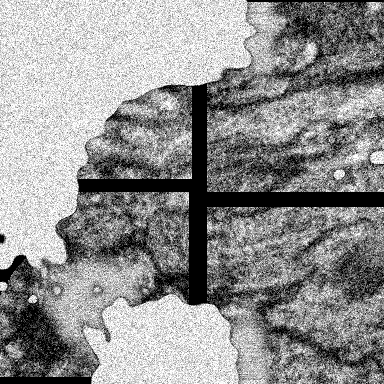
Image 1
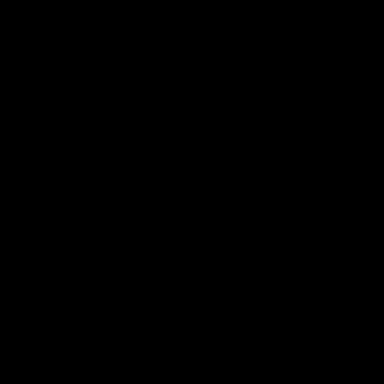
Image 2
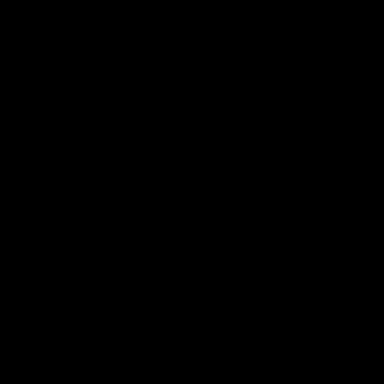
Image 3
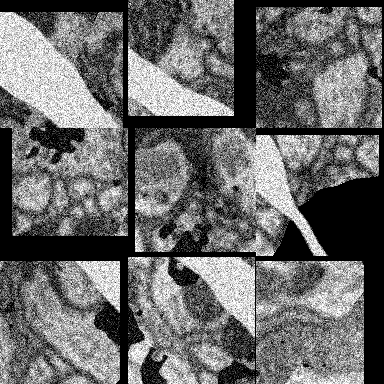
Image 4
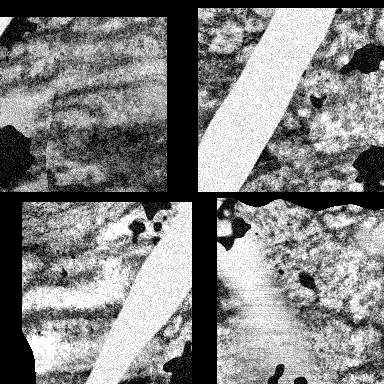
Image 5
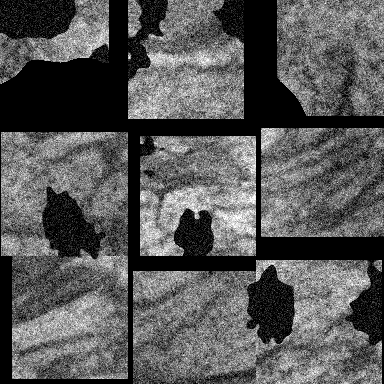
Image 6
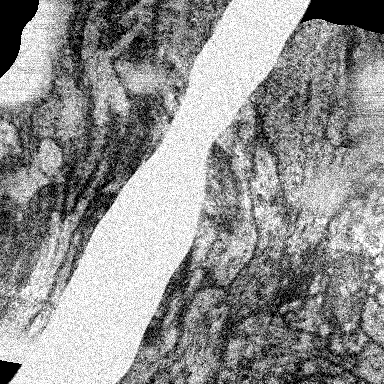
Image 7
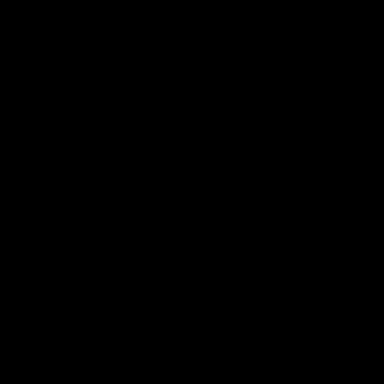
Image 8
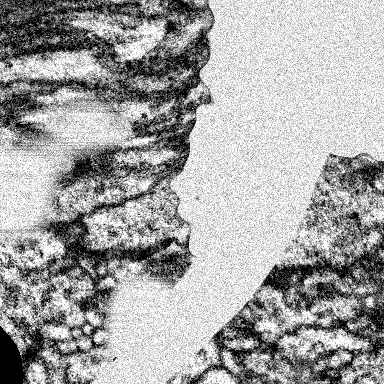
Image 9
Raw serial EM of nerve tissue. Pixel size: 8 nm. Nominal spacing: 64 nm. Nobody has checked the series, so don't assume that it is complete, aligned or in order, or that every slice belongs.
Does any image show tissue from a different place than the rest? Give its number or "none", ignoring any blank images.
4

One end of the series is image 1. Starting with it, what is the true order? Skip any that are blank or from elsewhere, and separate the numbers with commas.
1, 5, 7, 6, 9

